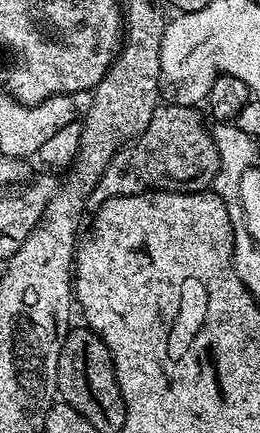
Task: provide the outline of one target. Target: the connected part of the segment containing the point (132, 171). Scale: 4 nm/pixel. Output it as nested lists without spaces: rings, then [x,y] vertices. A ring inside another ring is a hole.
[[[159,105],[152,113],[148,129],[129,148],[130,155],[111,161],[94,187],[95,200],[140,195],[147,189],[206,189],[213,184],[218,173],[218,153],[211,128],[202,124],[194,107],[169,106]]]

